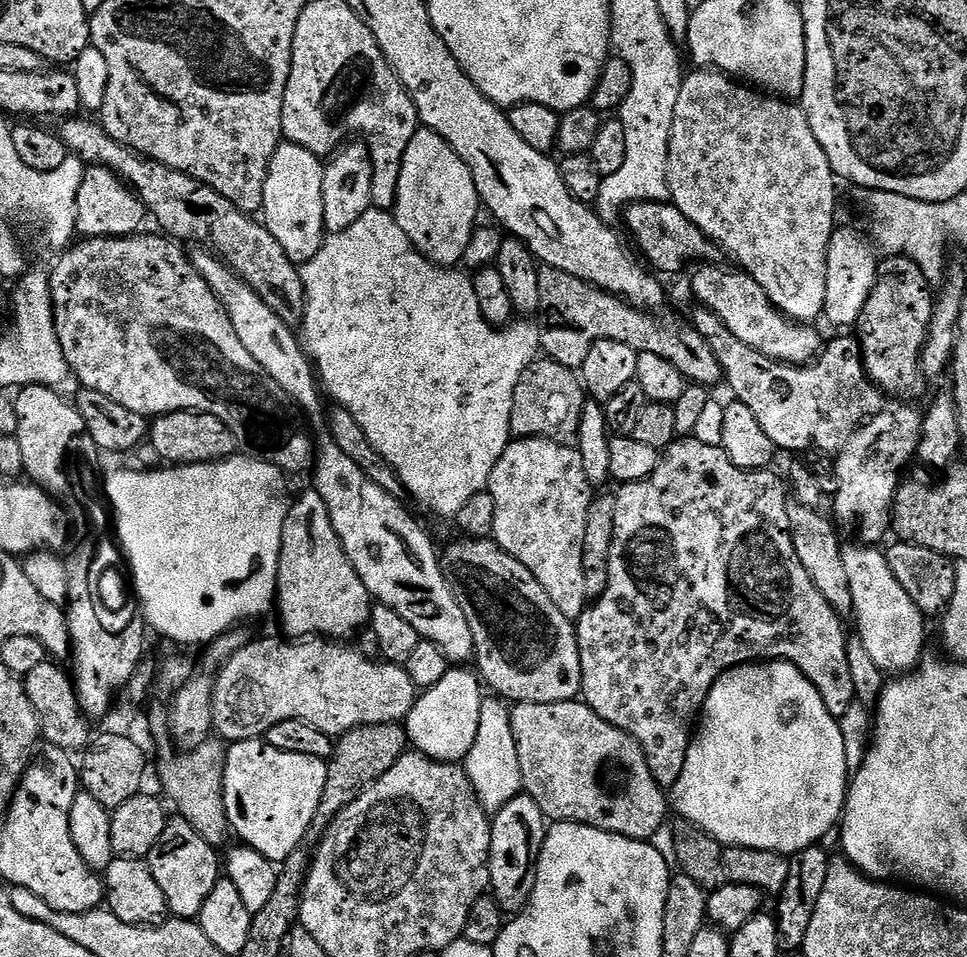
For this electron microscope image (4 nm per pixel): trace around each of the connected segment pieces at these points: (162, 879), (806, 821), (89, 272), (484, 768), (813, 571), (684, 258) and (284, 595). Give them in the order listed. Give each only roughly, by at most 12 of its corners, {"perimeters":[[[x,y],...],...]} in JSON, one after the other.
{"perimeters":[[[169,819],[146,857],[182,920],[196,920],[222,878],[217,849]],[[798,666],[716,679],[670,804],[791,854],[844,815],[839,719]],[[163,234],[50,268],[77,385],[309,471],[300,407]],[[484,697],[464,761],[490,814],[523,789],[509,707]],[[788,506],[798,562],[837,616],[852,616],[838,529]],[[662,200],[624,209],[657,273],[716,262],[722,253],[682,210]],[[322,494],[289,503],[276,598],[288,638],[340,642],[374,603]]]}

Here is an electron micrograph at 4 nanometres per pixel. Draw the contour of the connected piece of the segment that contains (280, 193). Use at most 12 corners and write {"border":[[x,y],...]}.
{"border":[[282,142],[262,223],[303,266],[322,250],[324,164]]}

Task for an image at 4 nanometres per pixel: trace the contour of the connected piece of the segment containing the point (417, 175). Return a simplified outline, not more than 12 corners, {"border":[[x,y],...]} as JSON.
{"border":[[417,127],[394,215],[428,260],[459,265],[482,212],[470,166]]}

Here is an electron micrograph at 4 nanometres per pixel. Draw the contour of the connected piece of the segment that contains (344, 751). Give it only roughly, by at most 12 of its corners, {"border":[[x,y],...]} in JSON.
{"border":[[403,723],[339,737],[308,828],[319,844],[332,819],[382,778],[409,744]]}

